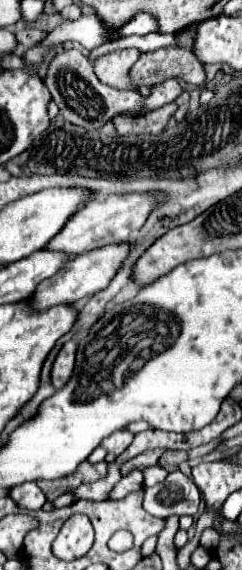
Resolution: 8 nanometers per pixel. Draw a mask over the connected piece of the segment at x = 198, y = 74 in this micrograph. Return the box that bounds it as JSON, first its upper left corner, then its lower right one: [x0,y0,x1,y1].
[130,47,204,85]

